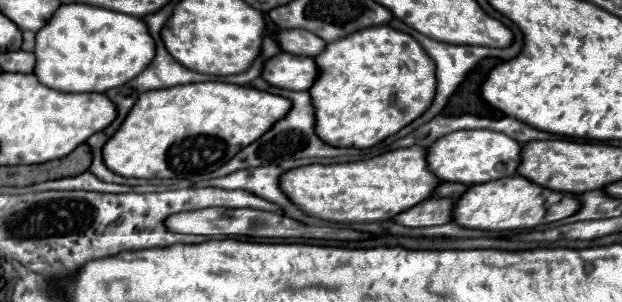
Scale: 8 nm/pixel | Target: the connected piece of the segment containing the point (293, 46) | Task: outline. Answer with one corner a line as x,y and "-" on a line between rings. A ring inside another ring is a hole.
277,30
275,40
283,52
311,58
325,48
325,42
315,34
311,34
309,30

